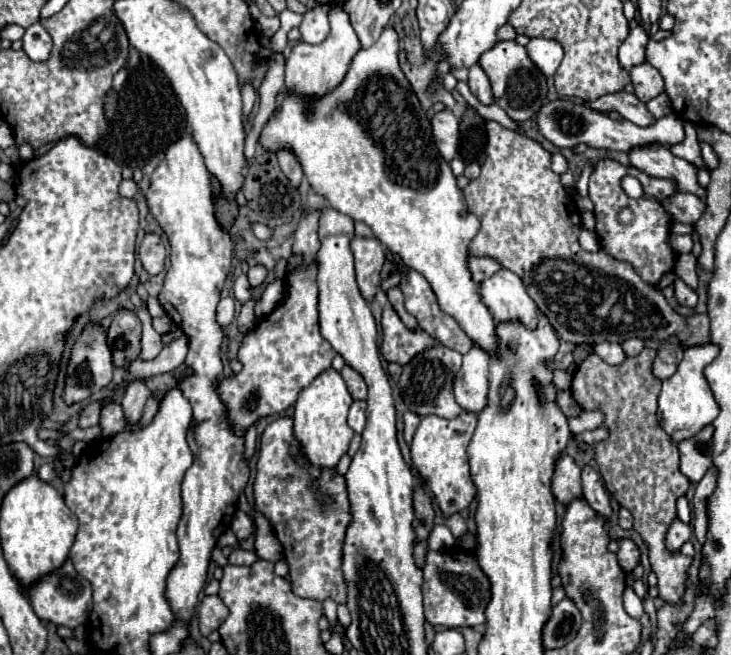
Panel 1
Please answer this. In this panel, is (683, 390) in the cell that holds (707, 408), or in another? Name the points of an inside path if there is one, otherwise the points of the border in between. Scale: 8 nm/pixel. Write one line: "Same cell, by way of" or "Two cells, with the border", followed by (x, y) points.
Same cell, by way of (696, 395)

